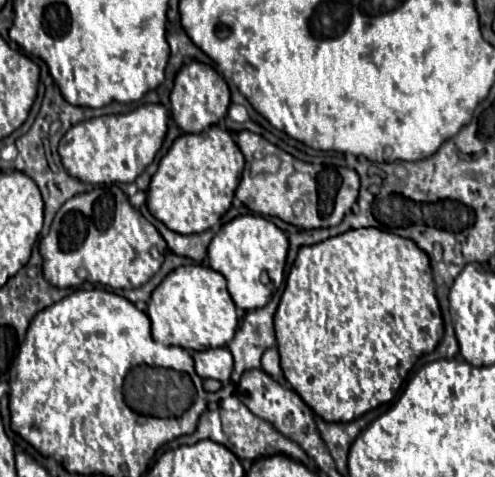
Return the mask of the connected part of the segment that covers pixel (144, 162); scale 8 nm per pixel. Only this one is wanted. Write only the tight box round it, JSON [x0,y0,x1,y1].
[60,104,168,184]

